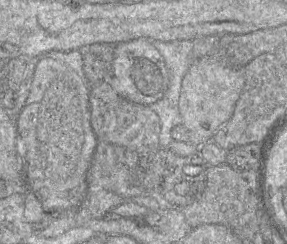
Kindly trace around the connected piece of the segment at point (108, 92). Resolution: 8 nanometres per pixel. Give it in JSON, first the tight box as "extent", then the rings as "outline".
{"extent":[89,80,160,154],"outline":[[[105,80],[91,85],[89,103],[92,129],[101,141],[126,147],[138,154],[152,154],[160,148],[160,119],[149,106],[121,97]]]}

